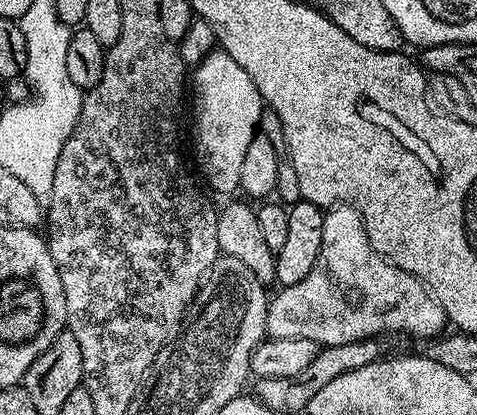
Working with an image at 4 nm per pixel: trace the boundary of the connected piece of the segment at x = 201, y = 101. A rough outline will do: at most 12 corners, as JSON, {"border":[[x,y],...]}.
{"border":[[223,51],[190,77],[196,153],[220,193],[240,187],[260,127],[254,79]]}

